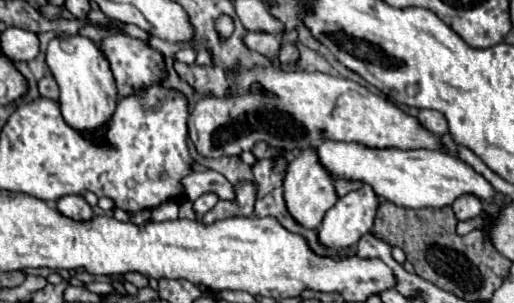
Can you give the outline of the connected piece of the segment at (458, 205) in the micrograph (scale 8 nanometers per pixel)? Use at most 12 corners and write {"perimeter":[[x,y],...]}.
{"perimeter":[[474,195],[454,201],[458,221],[474,219],[482,213],[482,201]]}

